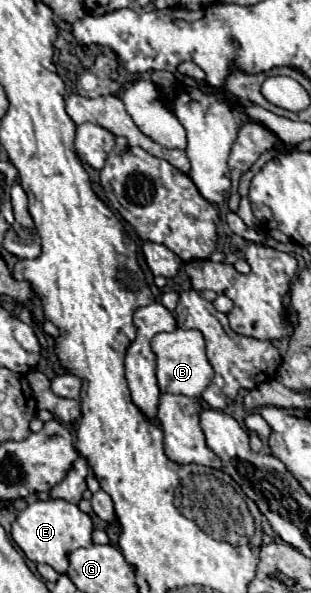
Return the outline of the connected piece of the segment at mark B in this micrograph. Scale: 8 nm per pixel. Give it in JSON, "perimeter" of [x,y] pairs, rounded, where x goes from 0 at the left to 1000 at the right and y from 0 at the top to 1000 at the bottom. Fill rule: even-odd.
{"perimeter":[[[566,555],[553,562],[508,562],[489,572],[489,589],[502,595],[502,636],[514,663],[559,663],[598,669],[643,669],[650,659],[675,649],[688,622],[662,602],[656,568],[630,555]]]}

